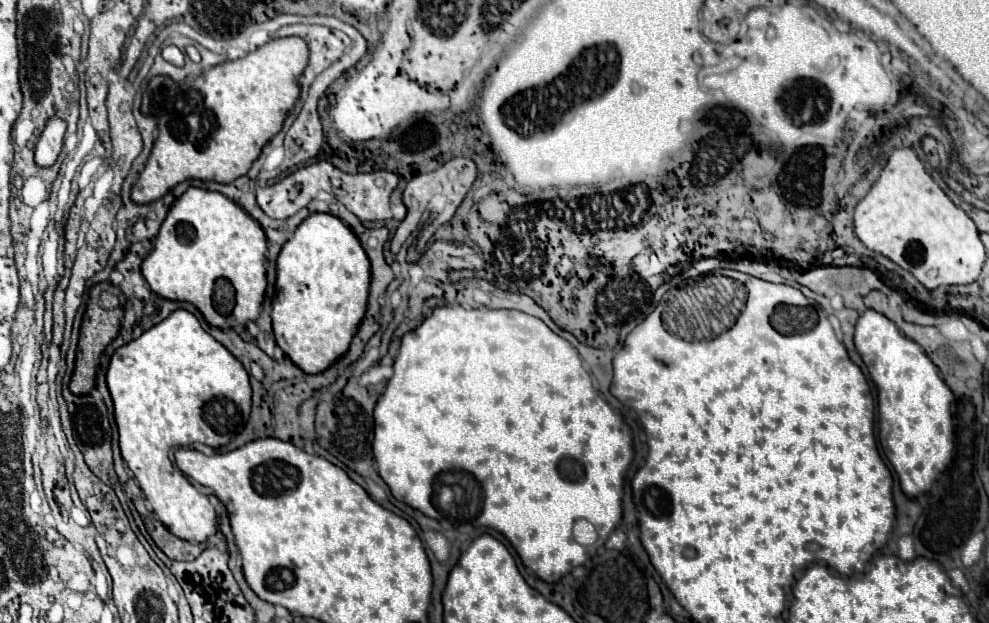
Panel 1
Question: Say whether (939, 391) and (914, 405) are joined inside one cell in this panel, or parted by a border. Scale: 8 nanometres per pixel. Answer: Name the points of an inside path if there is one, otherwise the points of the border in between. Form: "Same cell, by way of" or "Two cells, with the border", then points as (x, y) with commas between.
Same cell, by way of (938, 413), (923, 410)

